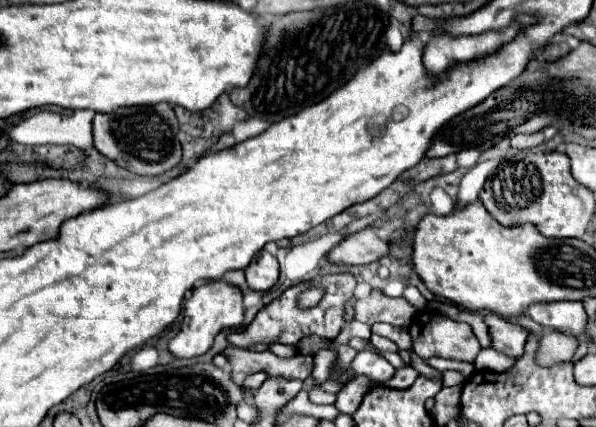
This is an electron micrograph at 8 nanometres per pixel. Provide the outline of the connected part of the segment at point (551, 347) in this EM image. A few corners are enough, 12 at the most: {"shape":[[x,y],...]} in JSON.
{"shape":[[526,314],[516,320],[540,340],[538,364],[570,362],[578,340],[534,324]]}

